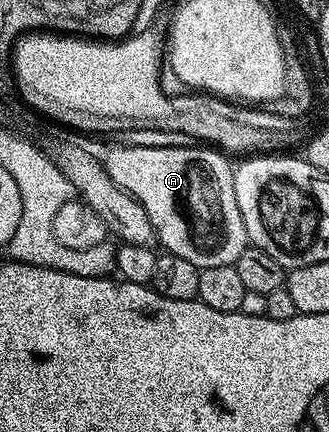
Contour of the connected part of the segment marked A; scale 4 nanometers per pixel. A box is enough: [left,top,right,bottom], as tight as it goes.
[105,144,249,270]

